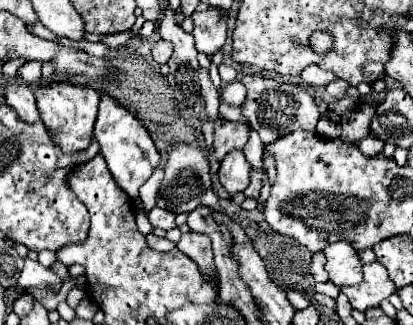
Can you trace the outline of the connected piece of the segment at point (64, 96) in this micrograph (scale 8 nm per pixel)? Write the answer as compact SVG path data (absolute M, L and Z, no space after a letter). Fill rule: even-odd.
M55 84L55 86L41 86L35 92L37 108L41 112L41 120L47 126L47 132L59 144L65 154L77 154L87 150L93 138L93 128L99 110L99 94L89 86L75 86L75 84Z

